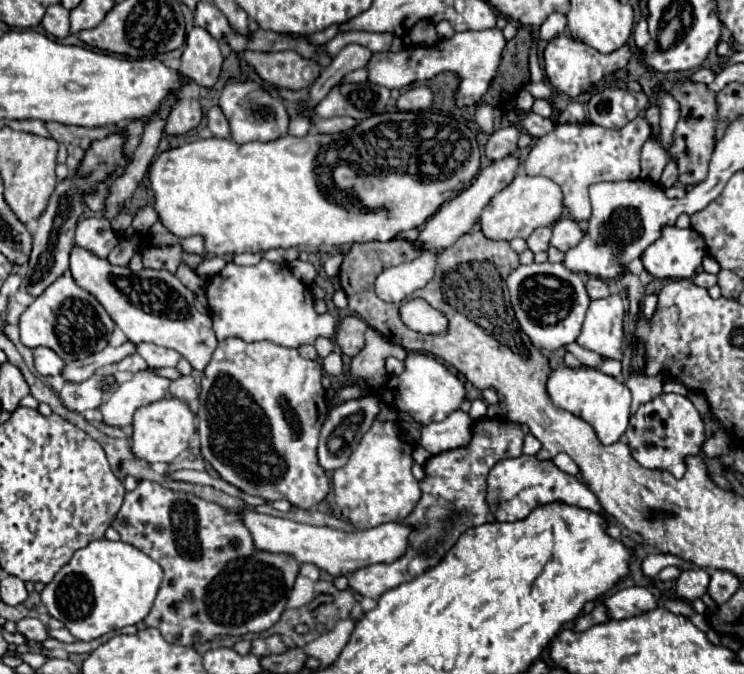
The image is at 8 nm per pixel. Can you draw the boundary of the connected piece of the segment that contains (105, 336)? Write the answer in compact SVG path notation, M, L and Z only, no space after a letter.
M70 275L58 277L20 317L20 339L26 347L50 347L62 361L70 363L102 351L114 331L114 321L94 295L80 289Z

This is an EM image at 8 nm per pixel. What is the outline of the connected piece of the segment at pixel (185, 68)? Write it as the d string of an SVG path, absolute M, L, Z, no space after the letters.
M194 27L186 37L186 49L180 57L180 73L190 77L196 85L212 87L218 81L220 67L222 53L218 41L202 27Z

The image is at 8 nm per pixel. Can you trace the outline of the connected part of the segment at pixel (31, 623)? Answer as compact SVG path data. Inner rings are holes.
M32 617L20 619L20 621L16 623L16 629L18 629L18 633L22 633L24 637L34 639L34 641L44 641L44 639L48 639L48 629L46 629L46 625L44 625L40 619L32 619Z

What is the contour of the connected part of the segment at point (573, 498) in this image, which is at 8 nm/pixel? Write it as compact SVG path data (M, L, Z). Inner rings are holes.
M520 455L516 459L498 461L490 469L488 505L490 505L490 509L494 509L494 515L498 521L524 519L534 507L544 505L544 503L552 503L552 501L564 501L568 505L578 505L582 509L602 513L602 507L600 507L596 495L582 481L578 481L578 477L560 471L552 461L540 461L536 457Z

